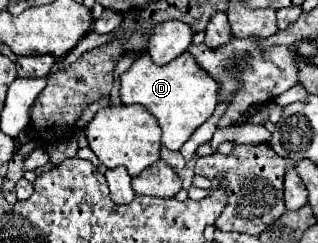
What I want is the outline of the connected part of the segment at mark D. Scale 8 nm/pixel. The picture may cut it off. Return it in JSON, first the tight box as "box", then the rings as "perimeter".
{"box":[120,51,220,151],"perimeter":[[[186,51],[168,65],[156,65],[148,53],[140,55],[128,71],[120,77],[120,99],[124,105],[142,105],[152,113],[162,129],[162,145],[170,151],[178,151],[192,133],[214,113],[218,105],[220,87],[202,87],[202,69],[196,65],[194,57]]]}

